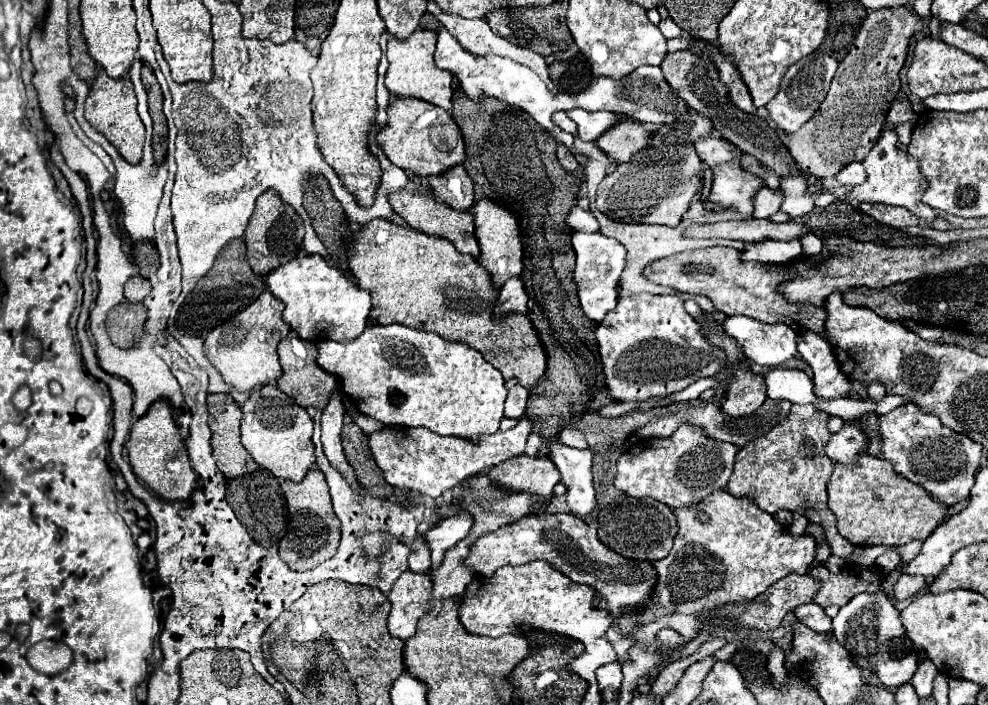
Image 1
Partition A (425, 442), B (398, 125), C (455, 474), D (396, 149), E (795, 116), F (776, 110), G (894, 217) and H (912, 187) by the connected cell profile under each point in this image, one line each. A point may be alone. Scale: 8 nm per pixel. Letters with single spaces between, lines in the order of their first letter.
A C
B D
E F
G
H

